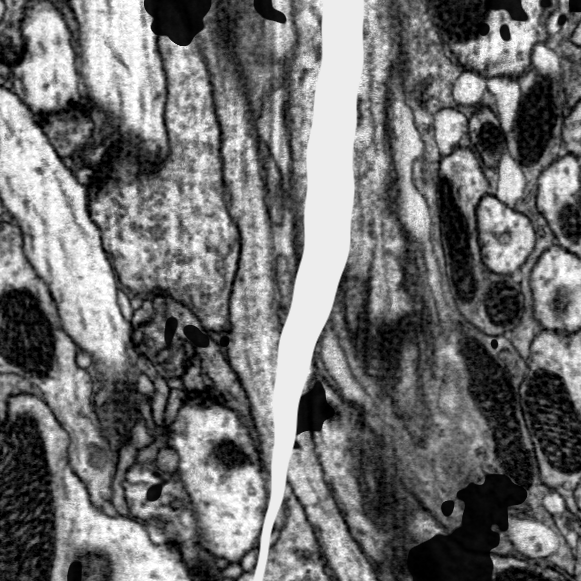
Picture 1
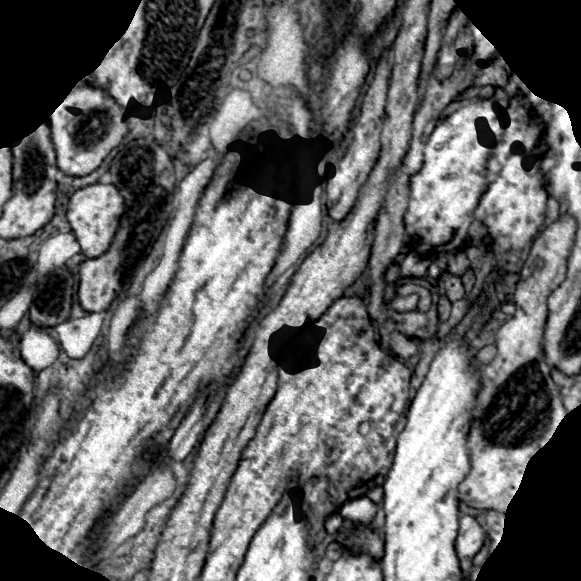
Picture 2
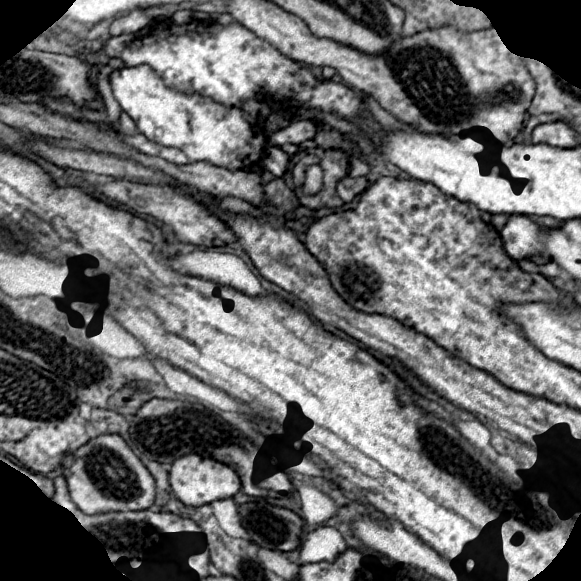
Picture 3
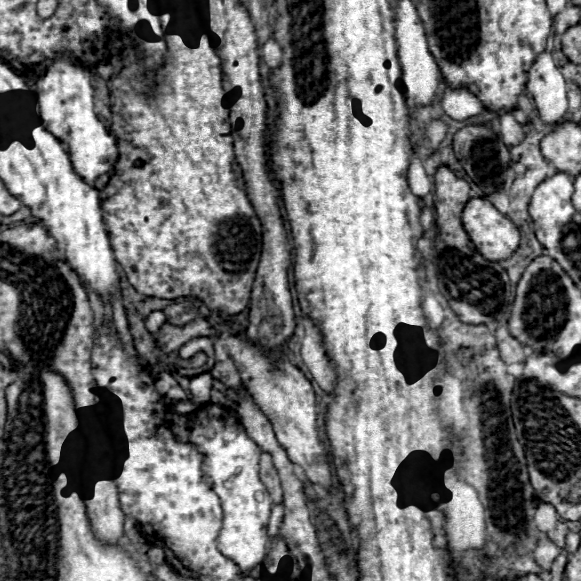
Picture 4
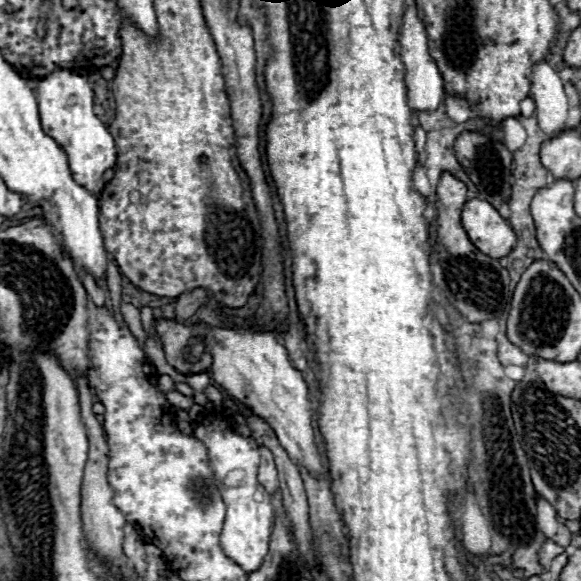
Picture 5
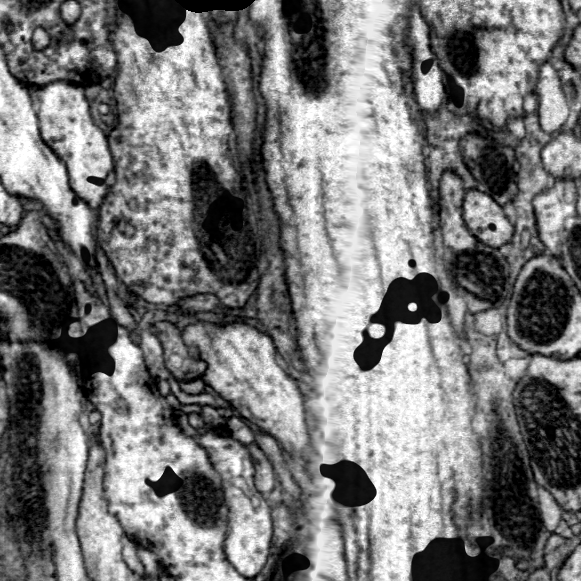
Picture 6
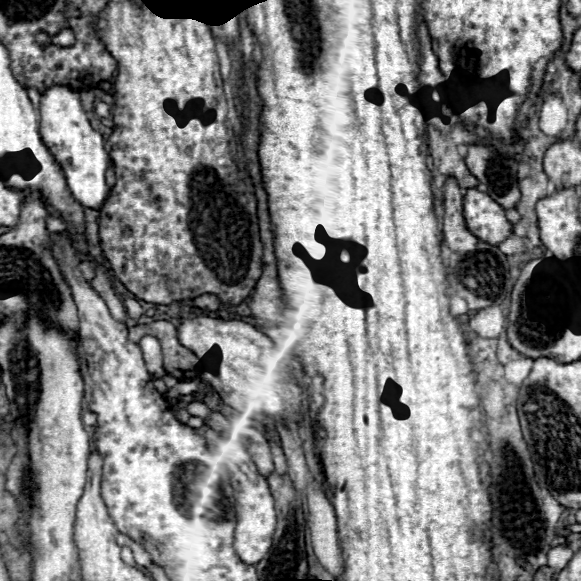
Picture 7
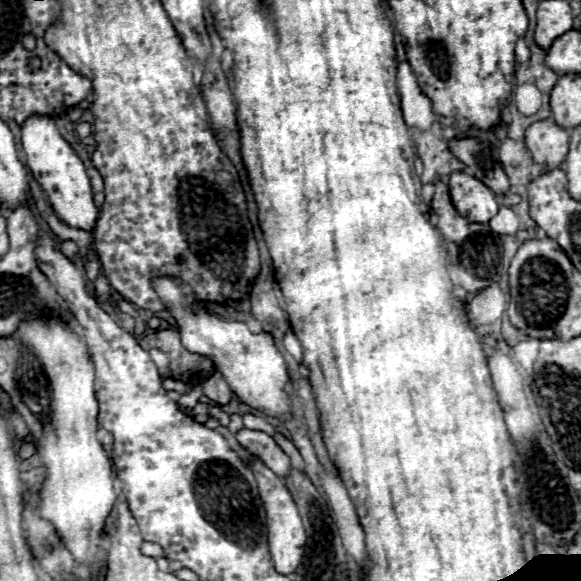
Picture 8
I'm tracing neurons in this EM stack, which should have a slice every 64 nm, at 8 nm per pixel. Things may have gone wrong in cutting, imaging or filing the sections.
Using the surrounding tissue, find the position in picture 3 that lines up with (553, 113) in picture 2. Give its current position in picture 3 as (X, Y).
(136, 15)

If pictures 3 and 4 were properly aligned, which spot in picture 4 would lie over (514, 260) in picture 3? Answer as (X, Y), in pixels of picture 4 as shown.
(120, 143)

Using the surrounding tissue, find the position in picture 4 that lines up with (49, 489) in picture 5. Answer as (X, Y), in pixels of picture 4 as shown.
(49, 489)

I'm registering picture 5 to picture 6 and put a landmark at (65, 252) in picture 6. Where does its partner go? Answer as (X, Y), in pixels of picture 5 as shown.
(66, 245)

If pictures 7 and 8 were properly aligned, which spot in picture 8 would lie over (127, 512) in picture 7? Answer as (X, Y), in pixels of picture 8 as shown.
(157, 524)

